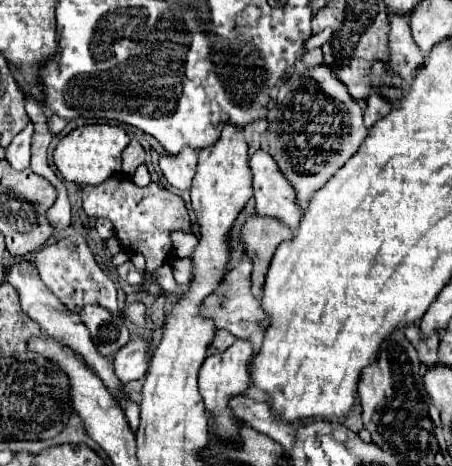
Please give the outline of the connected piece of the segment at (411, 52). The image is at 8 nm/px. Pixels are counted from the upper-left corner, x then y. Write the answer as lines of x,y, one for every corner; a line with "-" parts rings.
390,10
388,12
388,44
390,44
390,66
392,70
398,72
398,76
410,84
412,76
414,76
414,70
418,66
424,64
426,56
420,52
420,48
414,44
412,36
410,36
410,26
408,26
408,20
402,18
400,14
392,14

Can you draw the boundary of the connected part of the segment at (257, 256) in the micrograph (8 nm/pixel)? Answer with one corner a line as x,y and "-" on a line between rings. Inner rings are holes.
254,214
244,222
240,242
244,244
248,258
252,258
252,294
256,298
262,296
264,278
274,250
280,242
290,240
292,236
292,230
276,218
264,218

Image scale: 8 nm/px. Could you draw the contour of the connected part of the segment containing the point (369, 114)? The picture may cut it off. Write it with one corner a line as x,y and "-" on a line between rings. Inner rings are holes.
372,88
370,96
368,96
368,100
366,100
364,124
366,124
368,128
374,126
374,122
380,120
380,118
384,118
384,116
388,116
390,110
392,110
392,104
390,104
386,98
382,98
382,96
376,92
376,88

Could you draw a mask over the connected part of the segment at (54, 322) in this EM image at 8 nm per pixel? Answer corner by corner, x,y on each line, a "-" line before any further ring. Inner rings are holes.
22,258
22,268
20,268
18,262
12,262
10,268
6,270
6,282
12,284
14,290
18,292
18,298
20,298
20,304
22,304
24,314
28,314
34,322
38,322
40,328
42,328
48,336
62,338
62,340
74,350
74,354
78,354
78,356
102,378
104,386
108,386
108,390
114,394
114,398
120,400
120,398
124,396
124,386
118,382
118,378
116,378
116,374
114,374
114,370
112,370
112,360
110,360
108,356
104,358
104,356
96,354
98,350
94,348
94,344
92,344
92,340
90,340
90,334
88,334
86,326
82,324
80,316
74,314
74,312
70,312
70,310
42,284
42,280
40,280
40,276
38,276
38,272
36,272
34,262

